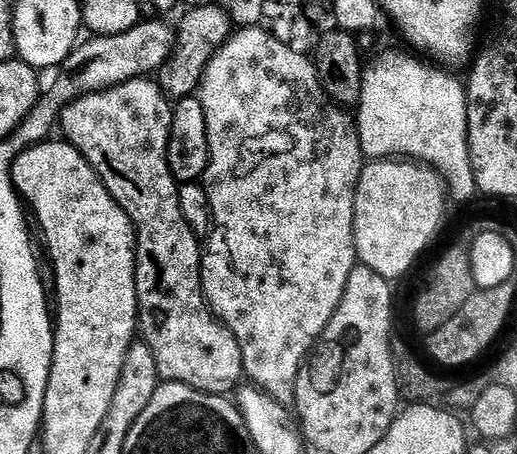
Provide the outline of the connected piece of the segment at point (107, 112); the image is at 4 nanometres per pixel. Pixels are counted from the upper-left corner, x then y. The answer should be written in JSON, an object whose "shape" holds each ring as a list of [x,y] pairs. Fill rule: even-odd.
{"shape":[[[146,77],[132,78],[111,89],[85,94],[71,102],[62,110],[60,133],[62,131],[61,136],[81,151],[86,162],[96,171],[96,175],[112,195],[112,199],[116,199],[118,206],[129,215],[134,225],[136,230],[134,278],[138,296],[138,327],[141,340],[152,351],[152,359],[156,359],[159,378],[166,383],[187,385],[201,393],[230,395],[239,388],[244,377],[242,356],[240,349],[236,349],[240,347],[240,343],[236,343],[233,335],[228,335],[228,331],[222,331],[221,325],[220,337],[216,339],[216,343],[212,343],[210,347],[204,345],[204,347],[188,349],[186,345],[178,343],[178,339],[166,337],[166,345],[160,343],[162,331],[160,327],[154,325],[154,310],[157,303],[166,303],[168,299],[182,299],[182,295],[196,293],[196,273],[202,270],[204,256],[204,250],[198,246],[201,245],[200,238],[192,231],[192,227],[188,227],[180,211],[179,182],[175,181],[168,167],[168,135],[172,127],[173,114],[171,98],[163,92],[157,80]]]}

